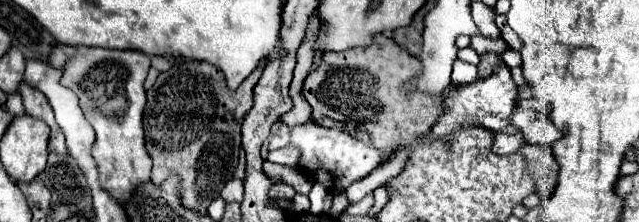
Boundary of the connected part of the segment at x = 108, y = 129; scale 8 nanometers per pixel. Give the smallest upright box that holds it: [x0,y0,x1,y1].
[62,46,152,204]

